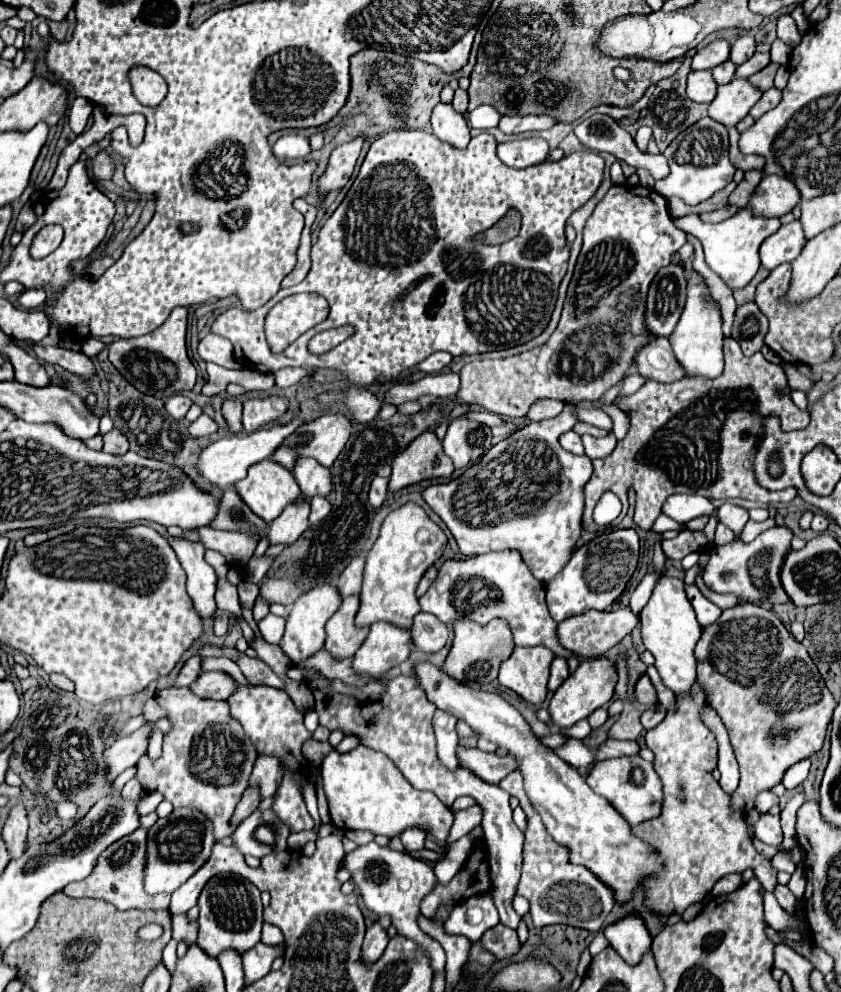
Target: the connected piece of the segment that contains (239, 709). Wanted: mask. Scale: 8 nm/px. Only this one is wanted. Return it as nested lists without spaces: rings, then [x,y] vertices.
[[[235,682],[235,686],[237,686],[235,694],[231,694],[231,698],[227,698],[231,716],[243,726],[247,738],[251,738],[259,756],[277,756],[283,764],[283,778],[281,778],[277,792],[273,794],[271,810],[275,812],[277,818],[283,818],[283,822],[287,822],[291,826],[291,832],[315,828],[315,824],[307,812],[303,792],[301,792],[303,784],[309,778],[309,760],[303,756],[301,748],[311,738],[311,732],[303,724],[303,714],[299,710],[295,710],[295,704],[291,702],[289,694],[279,688],[265,686],[265,684],[253,686],[251,682],[247,682],[247,684]]]

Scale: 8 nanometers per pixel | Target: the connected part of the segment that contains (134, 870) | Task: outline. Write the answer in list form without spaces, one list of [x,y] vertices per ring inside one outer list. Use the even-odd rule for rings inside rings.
[[[137,828],[129,836],[119,838],[119,842],[113,842],[103,854],[99,854],[99,862],[95,864],[95,870],[83,880],[83,882],[71,882],[63,888],[67,896],[73,898],[99,898],[105,902],[111,902],[117,906],[117,910],[165,910],[169,896],[157,894],[149,896],[143,890],[143,864],[145,864],[145,838],[147,830]]]

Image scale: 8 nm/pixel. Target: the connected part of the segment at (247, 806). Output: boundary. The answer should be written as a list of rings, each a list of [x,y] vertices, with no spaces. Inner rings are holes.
[[[247,788],[235,808],[235,814],[231,816],[231,826],[237,826],[239,822],[243,822],[257,806],[259,806],[259,790]]]

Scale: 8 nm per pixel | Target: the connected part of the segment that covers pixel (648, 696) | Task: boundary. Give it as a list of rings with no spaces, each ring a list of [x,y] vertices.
[[[647,674],[639,676],[639,680],[635,684],[635,700],[639,704],[643,704],[643,706],[649,706],[649,708],[659,704],[657,690],[655,690],[655,686],[653,686],[653,682],[651,682],[651,678]]]

